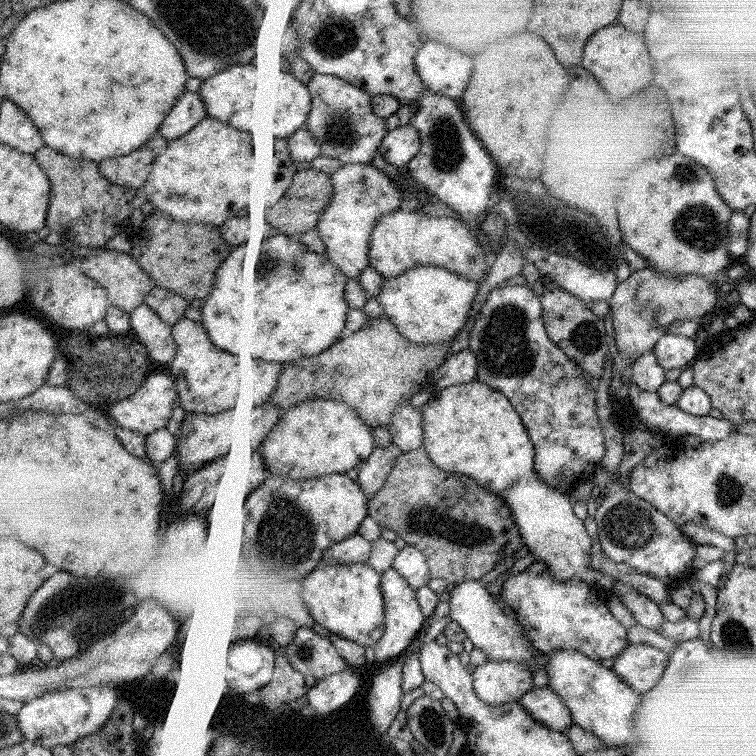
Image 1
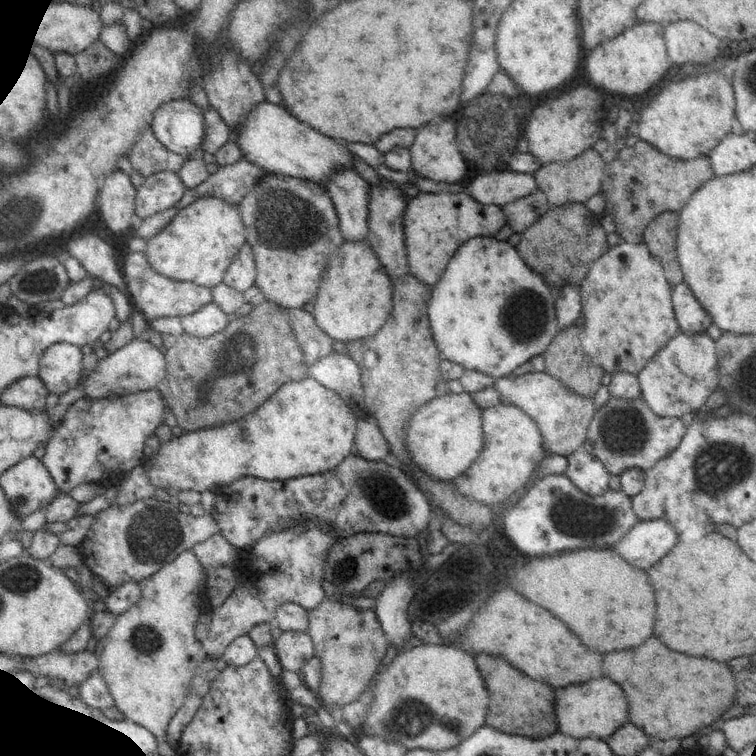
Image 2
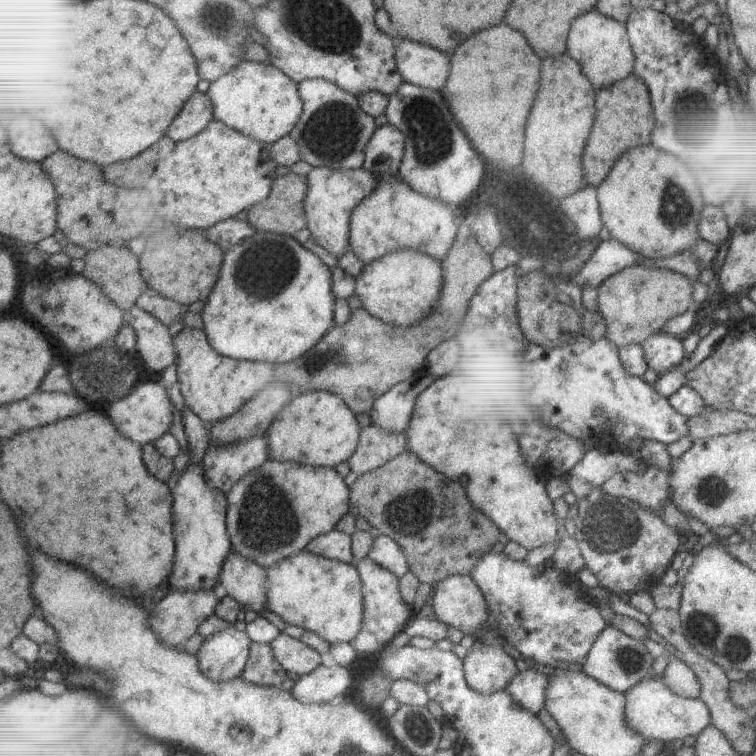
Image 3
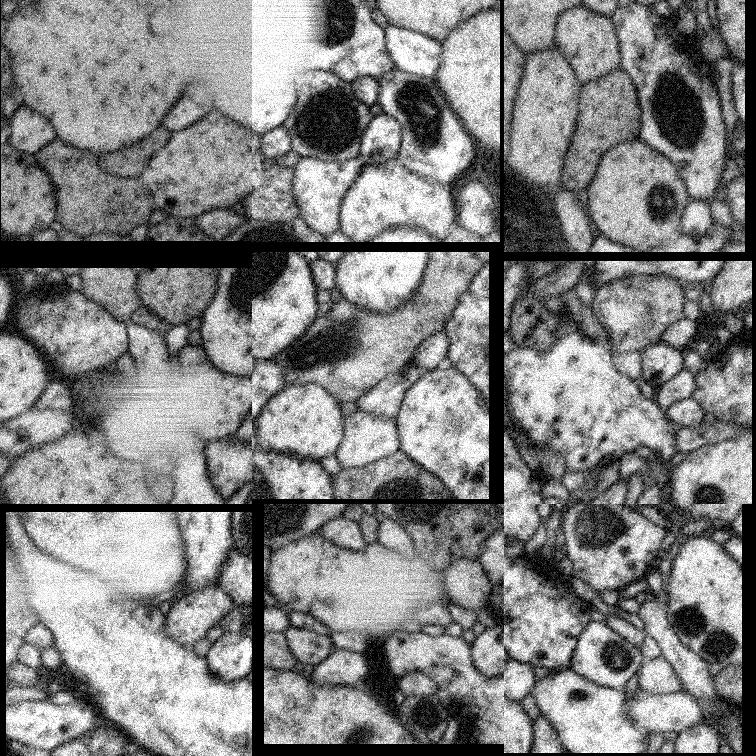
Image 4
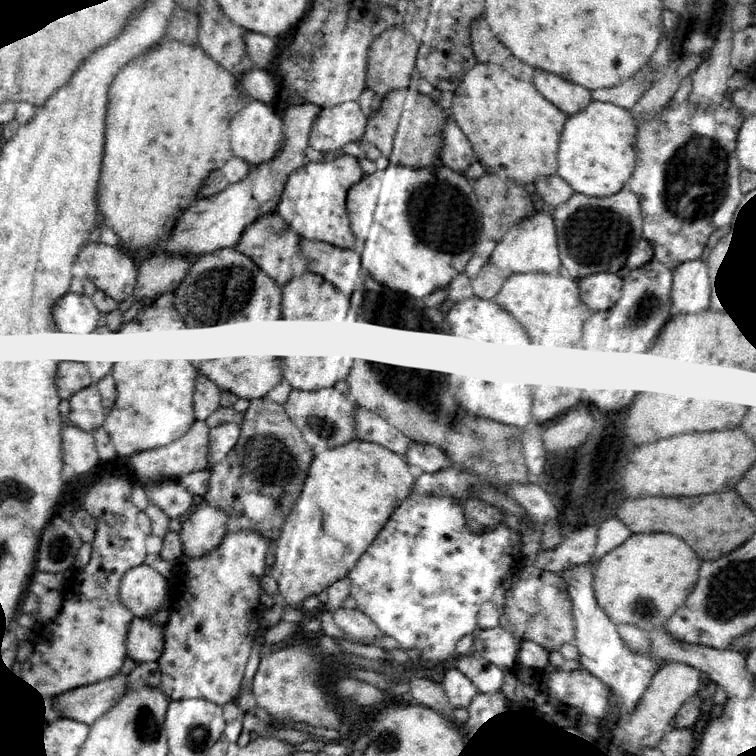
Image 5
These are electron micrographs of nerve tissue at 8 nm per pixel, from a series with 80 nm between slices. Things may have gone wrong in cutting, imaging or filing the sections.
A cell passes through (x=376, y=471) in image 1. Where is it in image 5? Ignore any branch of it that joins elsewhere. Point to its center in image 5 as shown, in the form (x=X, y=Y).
(x=325, y=420)

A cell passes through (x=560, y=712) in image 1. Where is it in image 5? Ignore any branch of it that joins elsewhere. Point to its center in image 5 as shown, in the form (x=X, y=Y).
(x=145, y=642)

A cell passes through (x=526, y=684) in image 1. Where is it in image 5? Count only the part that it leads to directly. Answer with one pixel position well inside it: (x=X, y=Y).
(x=145, y=593)

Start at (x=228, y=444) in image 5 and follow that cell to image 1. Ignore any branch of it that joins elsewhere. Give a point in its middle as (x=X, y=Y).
(x=412, y=563)

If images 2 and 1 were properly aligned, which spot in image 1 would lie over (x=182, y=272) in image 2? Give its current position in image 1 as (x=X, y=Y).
(x=371, y=602)

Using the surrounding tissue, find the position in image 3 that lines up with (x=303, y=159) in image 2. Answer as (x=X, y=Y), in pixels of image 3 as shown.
(x=205, y=532)

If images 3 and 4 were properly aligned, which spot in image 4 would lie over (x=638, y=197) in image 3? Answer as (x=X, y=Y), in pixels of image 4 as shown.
(x=626, y=197)

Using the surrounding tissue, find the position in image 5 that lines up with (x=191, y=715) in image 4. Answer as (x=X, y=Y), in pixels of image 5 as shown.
(x=3, y=295)

